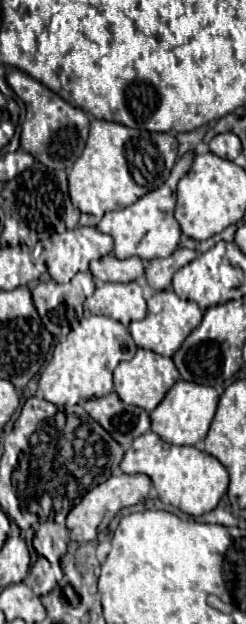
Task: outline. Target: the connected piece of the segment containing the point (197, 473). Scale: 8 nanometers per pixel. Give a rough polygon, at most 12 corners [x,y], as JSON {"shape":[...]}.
{"shape":[[152,431],[124,453],[124,473],[148,475],[162,503],[212,511],[228,471],[196,447]]}

